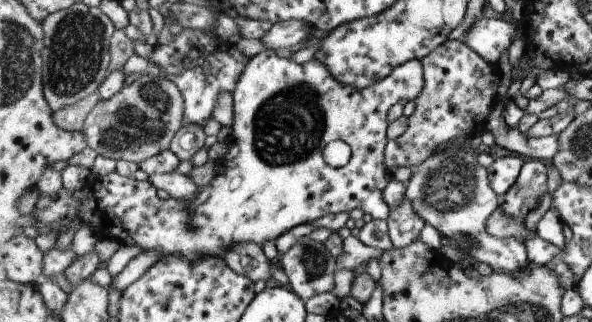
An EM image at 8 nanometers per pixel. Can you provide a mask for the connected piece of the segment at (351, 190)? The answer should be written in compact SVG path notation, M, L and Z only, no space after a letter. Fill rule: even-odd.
M264 49L261 53L255 55L255 57L250 58L247 67L245 67L244 75L241 76L240 83L237 84L235 91L233 92L234 103L235 103L235 117L233 127L233 135L231 139L226 143L229 146L229 151L227 151L225 157L222 158L220 162L220 168L215 179L207 187L201 187L198 190L196 200L193 203L183 203L183 201L177 201L166 195L163 195L152 182L148 179L145 181L133 179L133 177L119 175L119 173L113 172L109 175L103 176L103 181L101 185L97 187L83 187L83 191L75 191L71 197L69 197L69 189L65 187L61 188L55 195L42 195L34 197L29 208L29 213L27 215L28 223L34 224L39 232L39 235L56 235L58 237L60 234L66 232L70 227L73 217L79 215L79 201L91 201L89 205L93 205L93 199L95 199L95 205L97 207L91 207L95 215L101 215L105 217L105 223L109 227L105 227L105 237L111 239L125 239L125 243L129 243L127 246L137 246L141 249L140 253L161 253L161 257L186 257L193 259L193 261L200 260L201 257L220 257L224 258L225 253L239 245L239 243L256 243L257 245L269 244L275 241L280 235L287 232L293 227L298 225L303 225L305 223L313 224L314 221L319 221L322 217L328 216L329 214L339 215L339 213L351 213L353 209L361 209L364 213L369 213L373 219L388 221L389 215L391 215L390 207L384 198L385 188L389 185L389 168L385 163L386 158L386 147L389 143L388 139L388 129L389 121L387 121L387 113L393 105L399 103L399 99L406 99L407 101L416 100L425 89L425 67L421 60L408 61L405 65L401 65L397 68L391 76L387 77L383 81L377 81L376 84L371 85L367 89L353 89L343 85L337 78L333 77L331 71L329 71L328 65L325 65L323 61L315 59L314 57L305 62L304 64L299 64L297 61L292 61L290 59L281 58L274 49ZM341 139L346 141L352 147L352 158L349 161L349 165L342 167L341 169L335 169L331 167L325 157L323 157L323 151L325 147L331 143L331 141L337 141Z

